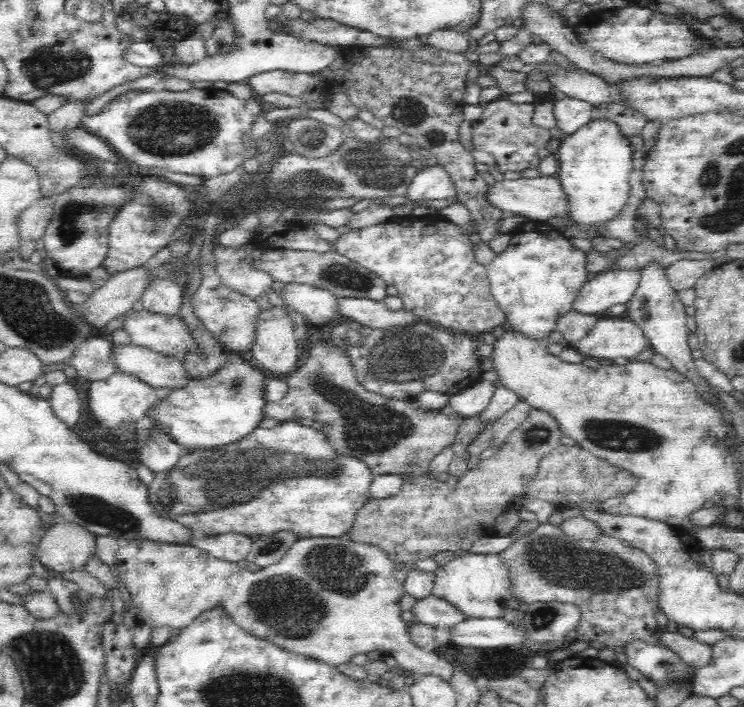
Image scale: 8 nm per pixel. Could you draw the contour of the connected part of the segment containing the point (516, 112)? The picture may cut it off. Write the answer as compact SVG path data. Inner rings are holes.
M506 96L492 101L483 108L479 121L472 124L471 135L474 149L491 154L495 167L500 174L506 172L523 172L539 166L541 159L538 152L547 147L551 136L548 130L533 123L534 103L513 103Z

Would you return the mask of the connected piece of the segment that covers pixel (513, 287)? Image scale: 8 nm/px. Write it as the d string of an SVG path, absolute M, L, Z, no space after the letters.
M526 220L511 233L508 248L487 266L491 293L506 313L506 325L542 341L542 336L548 336L546 332L554 330L556 318L573 309L576 295L591 276L586 263L586 253L575 247L558 229L548 222Z

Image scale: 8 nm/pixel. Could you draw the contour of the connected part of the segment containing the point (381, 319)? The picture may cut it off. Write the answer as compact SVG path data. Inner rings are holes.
M358 297L337 298L336 316L344 316L370 328L392 328L420 322L404 309L392 312L386 309L382 301Z

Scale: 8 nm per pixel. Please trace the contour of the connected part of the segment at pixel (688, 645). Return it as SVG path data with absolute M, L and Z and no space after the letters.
M657 622L655 632L647 641L664 645L686 664L693 664L698 669L712 660L712 645L696 641L694 638L686 638L678 632L668 632L665 626L660 626Z

